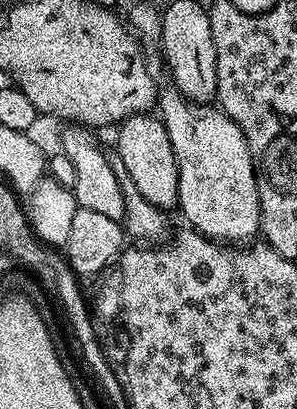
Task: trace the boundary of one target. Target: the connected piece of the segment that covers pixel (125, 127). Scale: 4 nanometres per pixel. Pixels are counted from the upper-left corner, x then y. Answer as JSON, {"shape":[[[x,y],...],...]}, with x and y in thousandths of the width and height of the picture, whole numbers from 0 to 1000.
{"shape":[[[512,274],[458,276],[404,298],[387,364],[424,399],[428,421],[458,465],[522,506],[569,516],[593,504],[603,457],[589,369],[576,369],[576,340],[539,284]]]}

